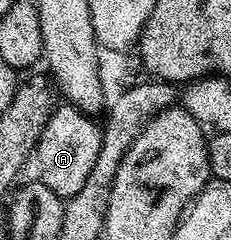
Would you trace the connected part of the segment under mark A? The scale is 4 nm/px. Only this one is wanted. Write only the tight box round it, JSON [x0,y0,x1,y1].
[37,103,102,199]

